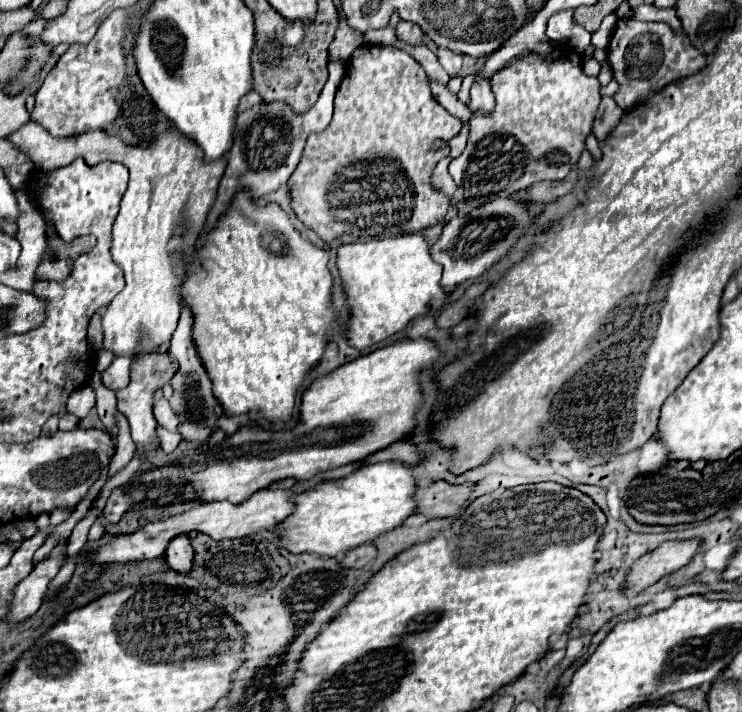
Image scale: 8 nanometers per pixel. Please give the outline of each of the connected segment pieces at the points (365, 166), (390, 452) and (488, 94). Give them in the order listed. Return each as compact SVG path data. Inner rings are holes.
M362 45L346 63L346 75L336 89L332 123L324 131L308 137L302 159L288 181L292 211L326 243L332 243L342 233L382 237L436 225L444 219L450 199L430 185L430 175L436 163L450 153L448 141L456 137L460 129L460 121L434 101L424 69L406 51L392 45ZM438 139L444 141L444 145L432 149Z
M408 441L402 443L392 443L388 445L384 451L376 451L376 455L370 455L368 459L364 459L364 465L374 465L374 463L382 463L382 461L400 461L400 463L418 463L420 455L416 451L416 447Z
M478 79L474 81L472 89L470 89L470 105L468 105L470 111L484 111L484 113L490 113L494 109L494 95L492 95L492 89L490 89L490 83L486 79Z

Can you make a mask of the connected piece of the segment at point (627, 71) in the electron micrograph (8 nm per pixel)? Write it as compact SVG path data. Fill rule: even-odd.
M634 17L618 19L608 45L608 61L612 65L614 79L620 85L614 93L614 101L624 111L632 109L640 97L646 97L652 87L660 89L668 81L694 75L706 65L706 57L692 47L690 39L682 31L674 31L668 23L644 23Z

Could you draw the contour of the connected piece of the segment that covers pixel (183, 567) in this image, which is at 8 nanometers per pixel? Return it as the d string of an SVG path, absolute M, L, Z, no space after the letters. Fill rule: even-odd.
M178 535L166 549L166 563L176 573L190 573L194 561L194 551L188 541L188 535Z

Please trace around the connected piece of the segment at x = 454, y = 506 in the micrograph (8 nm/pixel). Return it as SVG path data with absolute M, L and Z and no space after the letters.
M436 481L428 485L420 485L416 491L416 511L418 515L426 515L428 519L442 519L458 513L462 503L474 491L472 483L448 485L446 481Z

